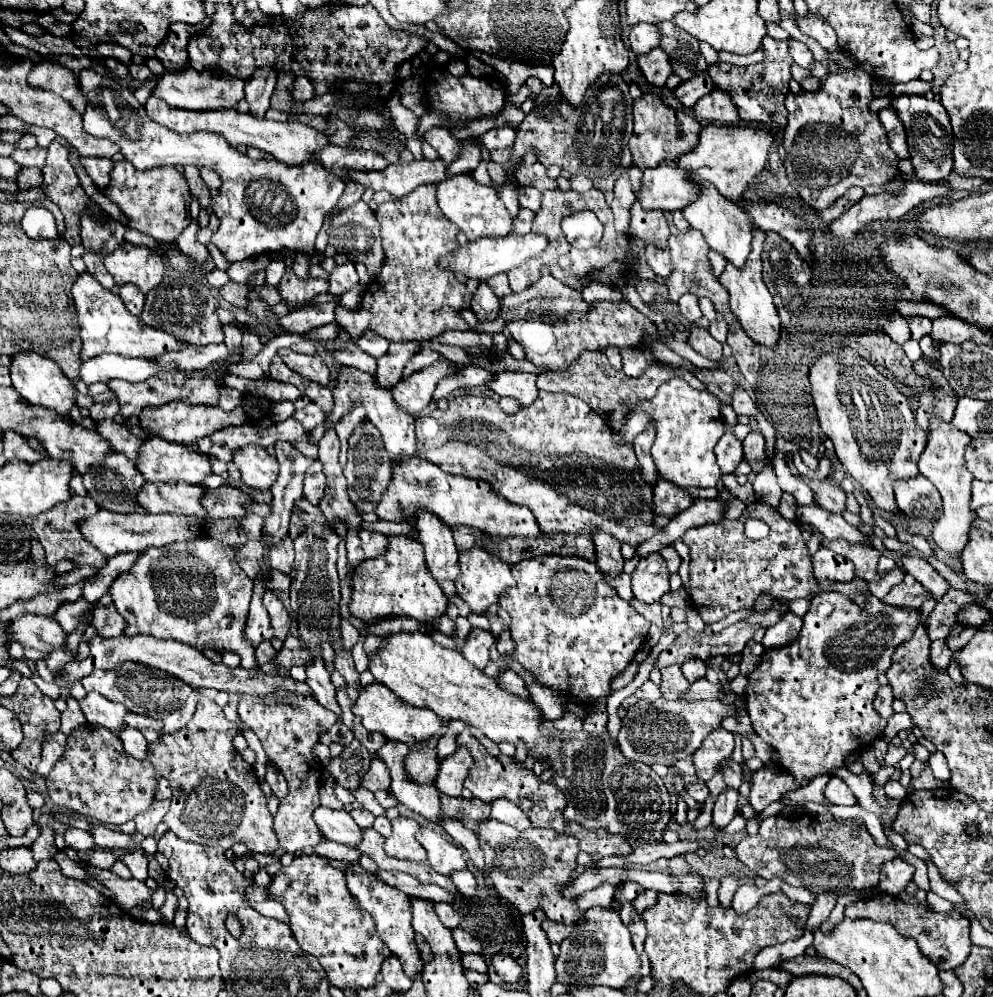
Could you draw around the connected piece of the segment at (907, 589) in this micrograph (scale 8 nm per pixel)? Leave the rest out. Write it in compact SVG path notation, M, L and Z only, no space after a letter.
M905 574L905 580L897 586L891 588L891 592L883 598L883 602L887 604L895 604L895 606L911 606L917 608L921 606L925 600L929 600L929 594L911 574Z

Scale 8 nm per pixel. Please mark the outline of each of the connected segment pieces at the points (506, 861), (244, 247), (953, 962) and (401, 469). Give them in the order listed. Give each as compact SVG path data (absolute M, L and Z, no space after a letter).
M497 820L479 822L479 846L485 852L485 870L491 876L495 890L513 904L521 914L531 910L543 910L543 914L561 924L581 924L583 912L577 908L577 896L565 898L559 886L571 882L573 870L579 854L579 840L575 836L565 836L549 828L529 828L515 830Z
M89 68L89 70L77 72L77 80L79 80L79 86L83 88L85 96L89 98L87 112L83 114L85 130L93 136L113 140L119 146L119 152L125 156L125 160L135 164L135 168L149 170L155 166L195 164L197 168L205 166L205 168L211 168L219 174L221 186L219 186L217 198L213 198L213 210L215 210L215 216L219 218L221 224L219 224L219 230L213 234L211 242L223 252L223 256L229 262L247 260L247 258L261 256L261 254L267 254L267 252L273 252L279 248L305 250L305 252L313 250L313 242L317 238L317 232L321 230L327 214L335 208L335 204L339 202L339 198L345 190L345 182L341 178L333 176L331 172L323 170L319 164L311 164L311 162L289 166L289 164L283 164L275 158L253 160L247 154L241 154L231 144L227 144L227 140L223 140L223 136L219 136L219 134L211 134L211 132L177 134L165 126L153 122L151 118L147 118L143 104L137 102L137 98L109 74L99 74L99 72Z
M877 894L875 898L869 898L865 902L855 902L845 910L845 916L851 920L869 918L875 922L889 922L897 928L897 932L905 938L913 938L919 944L919 950L923 956L927 956L929 962L933 962L939 970L955 970L961 966L969 952L971 952L971 940L969 940L969 920L961 916L959 912L933 912L927 906L919 904L907 904L901 898L889 896L889 894Z
M419 456L403 458L399 464L391 466L391 470L393 470L391 484L375 508L381 520L405 522L407 520L407 516L403 514L405 510L409 510L413 518L417 510L429 510L449 526L457 526L457 524L473 526L491 536L539 536L541 534L537 520L535 516L531 516L529 508L515 506L503 500L501 496L493 494L491 486L483 480L469 480L457 474L447 474L439 470L439 466L421 460Z

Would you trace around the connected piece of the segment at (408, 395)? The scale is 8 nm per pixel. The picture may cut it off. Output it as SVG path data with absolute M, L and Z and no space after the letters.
M437 362L421 372L415 372L409 378L399 380L391 388L395 404L399 404L399 408L403 408L403 412L407 412L409 416L415 416L433 400L433 390L437 382L445 376L455 374L457 370L459 370L459 364Z

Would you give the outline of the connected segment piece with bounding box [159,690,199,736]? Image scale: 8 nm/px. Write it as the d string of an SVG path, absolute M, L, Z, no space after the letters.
M195 690L195 692L189 696L189 700L187 700L185 710L175 710L173 714L169 714L169 716L163 720L163 728L161 728L159 736L171 734L171 732L177 732L179 728L183 728L183 726L191 720L191 716L193 716L193 712L195 712L195 706L197 706L197 700L199 700L199 692Z

